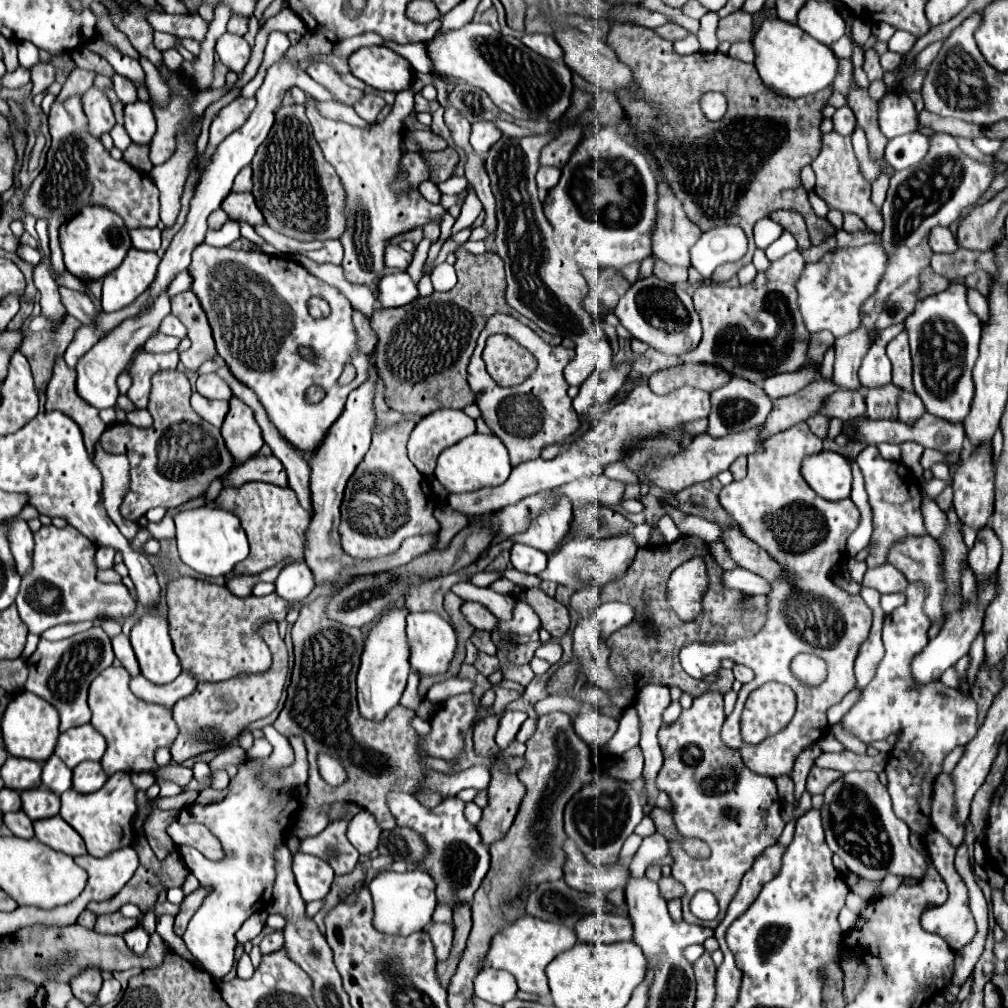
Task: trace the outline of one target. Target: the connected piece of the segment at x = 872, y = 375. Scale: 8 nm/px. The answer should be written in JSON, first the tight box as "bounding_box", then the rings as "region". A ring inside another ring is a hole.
{"bounding_box":[860,323,904,389],"region":[[[904,323],[898,325],[890,325],[888,329],[874,329],[872,331],[872,343],[868,353],[862,359],[862,367],[860,367],[860,383],[864,389],[868,387],[876,387],[876,385],[886,385],[892,381],[892,367],[890,367],[890,359],[886,355],[886,345],[888,341],[892,341],[900,331],[904,331]]]}

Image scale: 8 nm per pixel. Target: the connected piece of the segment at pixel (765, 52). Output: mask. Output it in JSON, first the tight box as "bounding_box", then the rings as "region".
{"bounding_box":[754,19,838,99],"region":[[[780,19],[764,21],[762,27],[754,33],[754,49],[756,49],[756,69],[774,93],[790,99],[814,95],[822,89],[828,89],[838,73],[838,59],[830,47],[818,43],[814,37],[804,33],[798,25],[788,25]]]}

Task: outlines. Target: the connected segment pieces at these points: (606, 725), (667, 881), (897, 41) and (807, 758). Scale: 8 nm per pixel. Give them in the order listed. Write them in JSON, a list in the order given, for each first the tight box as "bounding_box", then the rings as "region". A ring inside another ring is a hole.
[{"bounding_box":[574,709,618,747],"region":[[[598,709],[584,711],[574,719],[574,731],[590,747],[606,747],[606,743],[616,733],[616,729],[618,721],[602,715]]]},{"bounding_box":[658,877,684,901],"region":[[[662,877],[662,879],[658,881],[658,887],[660,887],[660,895],[662,895],[666,901],[684,895],[684,887],[682,887],[674,877]]]},{"bounding_box":[888,31,916,55],"region":[[[896,31],[892,35],[892,39],[888,41],[888,49],[894,51],[894,53],[900,53],[900,55],[906,55],[906,45],[912,45],[916,39],[910,35],[910,33],[904,33],[904,31]]]},{"bounding_box":[791,743,822,805],"region":[[[818,743],[812,744],[810,747],[805,749],[796,759],[793,771],[791,773],[791,778],[794,782],[794,795],[795,803],[798,805],[798,801],[802,796],[802,793],[806,790],[806,780],[808,773],[815,764],[815,760],[822,753],[822,750],[818,746]]]}]

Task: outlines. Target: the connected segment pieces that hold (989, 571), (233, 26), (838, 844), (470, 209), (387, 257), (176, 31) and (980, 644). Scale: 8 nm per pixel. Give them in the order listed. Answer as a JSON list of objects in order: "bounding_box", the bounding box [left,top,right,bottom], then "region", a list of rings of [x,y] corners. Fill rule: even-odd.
[{"bounding_box":[968,527,1002,587],"region":[[[990,527],[980,529],[976,537],[976,545],[968,553],[968,565],[974,571],[978,587],[990,583],[990,577],[996,573],[1000,565],[1000,553],[1002,553],[1002,545],[994,537],[992,529]]]},{"bounding_box":[228,13,248,33],"region":[[[234,13],[230,23],[228,23],[228,31],[230,33],[234,33],[234,31],[248,31],[248,17]]]},{"bounding_box":[822,771,924,879],"region":[[[850,771],[844,773],[840,779],[832,781],[824,791],[824,805],[822,813],[822,827],[826,833],[826,843],[840,859],[844,859],[846,867],[852,873],[858,873],[864,879],[882,879],[890,873],[894,875],[908,875],[908,877],[922,877],[924,875],[924,853],[910,847],[910,827],[898,819],[892,811],[888,789],[880,783],[874,771]]]},{"bounding_box":[452,185,482,233],"region":[[[468,185],[468,197],[466,197],[466,201],[464,201],[462,215],[456,219],[456,223],[454,223],[454,227],[452,227],[452,233],[460,231],[460,229],[464,229],[464,227],[470,227],[470,225],[474,223],[474,219],[478,217],[480,211],[482,211],[482,205],[480,205],[480,201],[478,201],[478,197],[476,197],[476,191],[474,191],[472,185]]]},{"bounding_box":[384,245,408,269],"region":[[[388,245],[386,253],[384,253],[384,265],[406,269],[408,267],[408,253],[400,245]]]},{"bounding_box":[148,13,208,43],"region":[[[148,13],[148,23],[156,31],[170,33],[178,39],[194,39],[198,43],[204,41],[208,25],[200,15],[168,15],[168,13]]]},{"bounding_box":[968,631,984,685],"region":[[[982,631],[978,633],[978,637],[974,639],[974,643],[972,643],[972,647],[970,647],[970,657],[972,657],[972,663],[970,663],[968,679],[970,679],[970,685],[974,685],[974,677],[976,677],[978,665],[980,665],[982,659],[984,659],[984,633]]]}]

